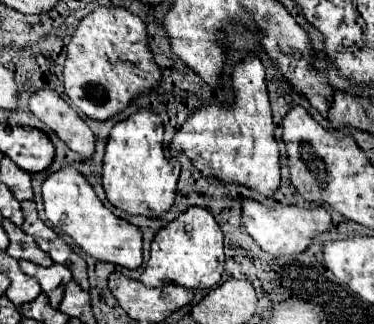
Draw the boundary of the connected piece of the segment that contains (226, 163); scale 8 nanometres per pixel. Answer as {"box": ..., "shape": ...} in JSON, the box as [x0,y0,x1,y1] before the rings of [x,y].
{"box":[169,57,281,197],"shape":[[[257,57],[239,63],[233,71],[235,103],[231,109],[219,105],[207,105],[197,109],[187,123],[175,133],[169,149],[171,157],[181,151],[191,159],[195,169],[207,179],[221,183],[245,185],[265,197],[271,197],[281,185],[279,171],[279,147],[275,141],[275,125],[271,119],[271,107],[265,85],[265,67]]]}

